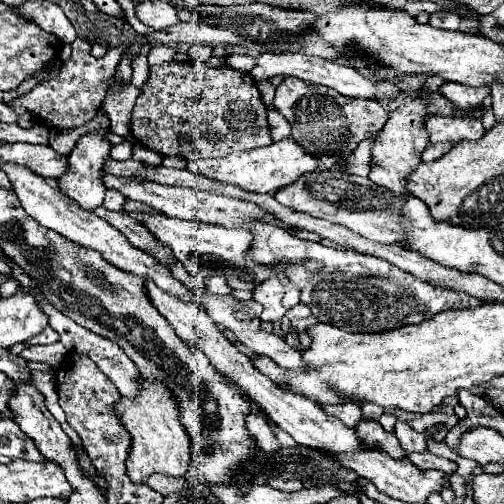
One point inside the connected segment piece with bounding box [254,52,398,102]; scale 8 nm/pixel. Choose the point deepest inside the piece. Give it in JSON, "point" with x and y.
{"point":[347,81]}

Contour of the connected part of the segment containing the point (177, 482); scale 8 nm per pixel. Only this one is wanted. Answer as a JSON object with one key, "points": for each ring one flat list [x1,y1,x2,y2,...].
{"points":[[152,474,148,476,148,480,144,482,148,488,152,488,154,492,160,492,162,496,170,494,170,492,176,492,180,488,186,486,186,480,184,478,172,478,172,476,162,476,162,474]]}

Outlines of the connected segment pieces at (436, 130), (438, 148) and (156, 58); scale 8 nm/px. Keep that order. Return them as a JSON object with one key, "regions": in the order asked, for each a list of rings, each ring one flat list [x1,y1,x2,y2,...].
{"regions":[[[430,116,428,118,430,142,460,142,480,140,486,130,478,118,470,116]],[[430,144,422,156,422,162,430,162,430,160,438,160,442,158,448,150,450,150,452,144]],[[152,46,148,52,148,62,150,64,162,64,162,62,172,60,174,54,176,54,176,50,170,46]]]}

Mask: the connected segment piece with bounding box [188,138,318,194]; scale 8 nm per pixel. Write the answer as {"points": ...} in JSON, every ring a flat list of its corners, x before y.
{"points":[[284,138,274,142,270,148,254,148,252,152,232,152,226,158,200,158,188,164,188,170,202,178,212,178,216,182,240,186,252,194,266,194,280,190,292,182,296,182,304,172,314,172,318,168,318,158,308,156,292,138]]}

